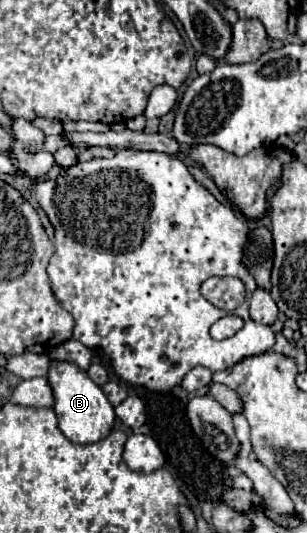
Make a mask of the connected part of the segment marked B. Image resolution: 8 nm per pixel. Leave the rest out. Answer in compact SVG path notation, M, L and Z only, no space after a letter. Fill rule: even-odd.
M55 362L49 368L49 384L55 394L55 412L61 432L75 444L93 444L105 438L115 424L115 410L103 390L75 364Z

